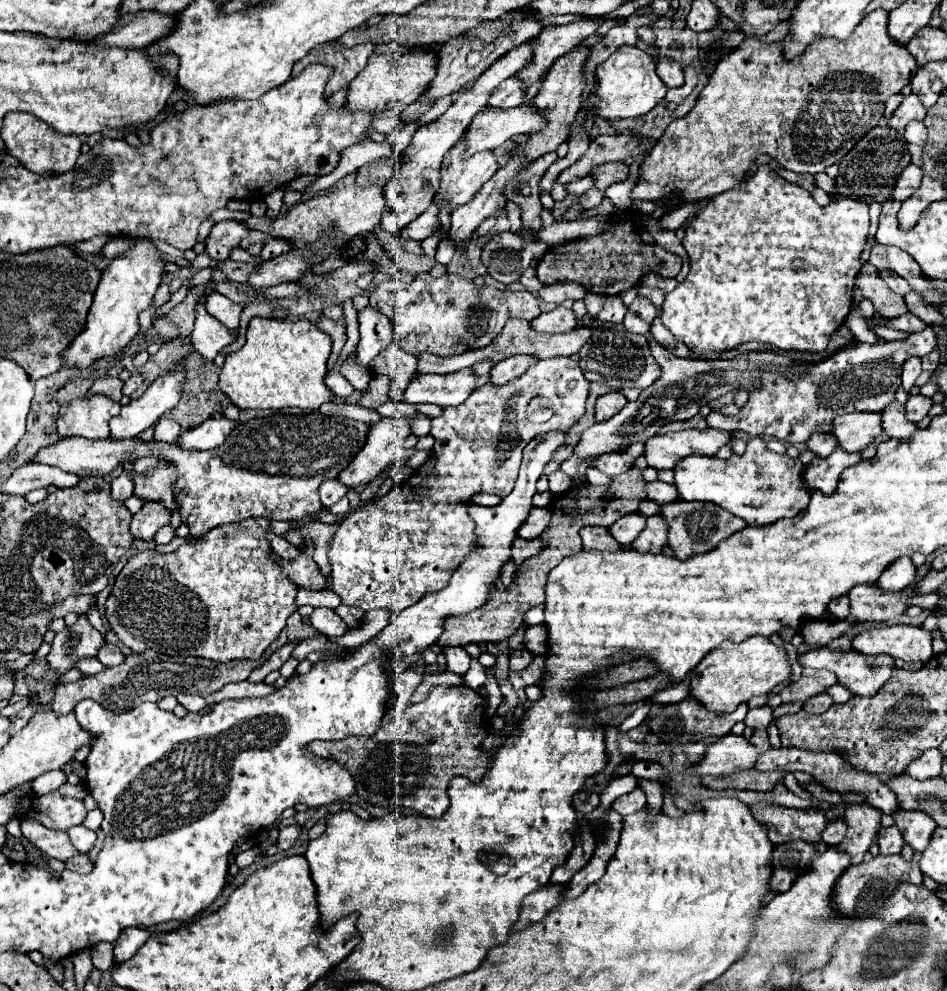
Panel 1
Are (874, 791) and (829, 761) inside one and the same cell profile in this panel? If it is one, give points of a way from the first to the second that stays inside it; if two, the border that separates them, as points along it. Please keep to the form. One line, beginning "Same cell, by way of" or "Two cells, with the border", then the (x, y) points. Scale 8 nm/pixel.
Same cell, by way of (848, 779)

